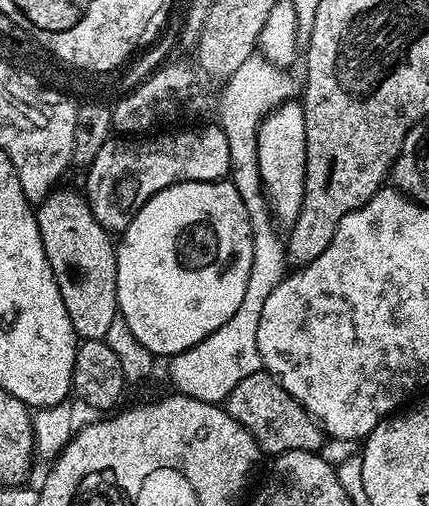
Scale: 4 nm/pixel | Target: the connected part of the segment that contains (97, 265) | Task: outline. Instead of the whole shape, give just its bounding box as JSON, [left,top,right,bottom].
[35,188,118,340]

